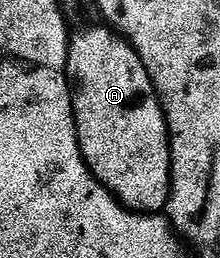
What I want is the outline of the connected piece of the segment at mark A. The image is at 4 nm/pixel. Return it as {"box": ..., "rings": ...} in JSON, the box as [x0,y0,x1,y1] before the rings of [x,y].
{"box":[67,27,171,214],"rings":[[[102,27],[83,28],[80,32],[72,31],[69,36],[71,49],[67,52],[67,74],[73,89],[71,105],[75,108],[75,129],[83,160],[124,208],[159,214],[166,209],[171,197],[171,138],[167,120],[137,50],[114,28]]]}

